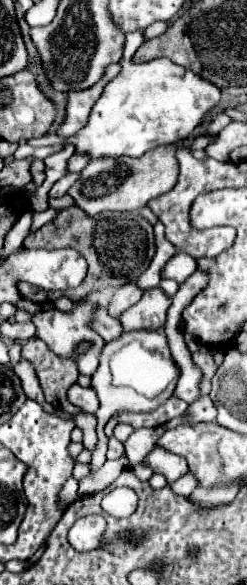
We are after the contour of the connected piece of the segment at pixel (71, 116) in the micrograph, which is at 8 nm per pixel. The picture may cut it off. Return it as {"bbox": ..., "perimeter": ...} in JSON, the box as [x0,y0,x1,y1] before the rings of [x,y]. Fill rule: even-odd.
{"bbox":[58,65,118,137],"perimeter":[[[110,65],[106,69],[106,75],[102,75],[102,79],[84,91],[72,91],[68,93],[68,109],[66,109],[66,121],[60,125],[58,135],[62,137],[70,137],[76,131],[82,129],[82,125],[86,125],[86,119],[90,115],[90,109],[94,105],[94,101],[102,95],[102,89],[106,83],[110,83],[114,77],[118,75],[118,65]]]}

